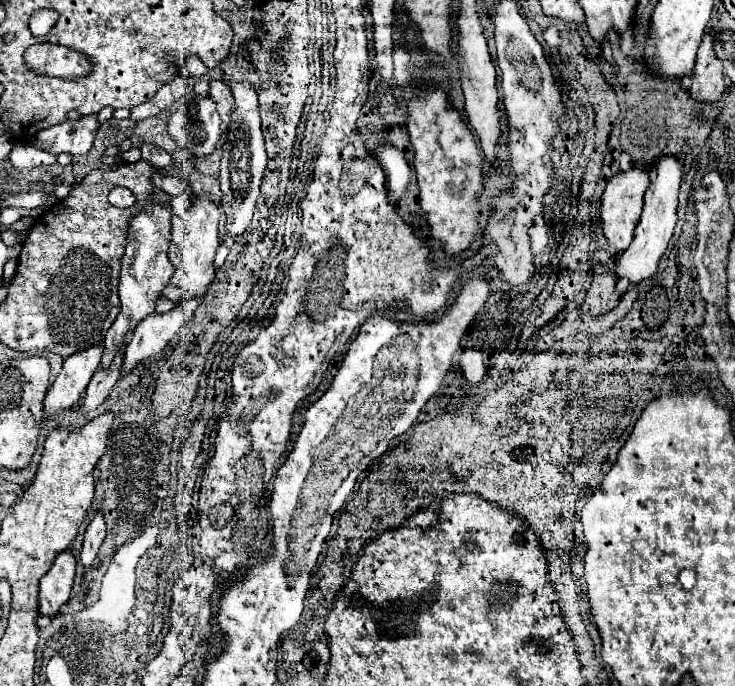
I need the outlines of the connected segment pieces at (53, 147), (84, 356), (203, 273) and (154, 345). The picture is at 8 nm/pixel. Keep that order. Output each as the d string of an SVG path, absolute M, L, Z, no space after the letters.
M86 115L78 121L64 121L50 129L38 131L38 135L30 141L30 145L44 149L52 155L60 153L82 155L92 149L96 131L98 131L96 115Z
M94 345L82 353L70 355L64 359L64 367L50 391L44 397L44 413L48 419L56 419L66 409L78 405L82 401L82 393L90 377L94 375L102 357L102 345Z
M192 195L192 207L184 217L172 217L172 243L170 243L170 259L174 263L174 275L172 285L176 285L182 291L182 301L196 299L202 301L206 295L208 285L214 281L214 255L220 245L218 239L218 219L220 211L218 205L212 201L202 201L202 197Z
M176 303L176 309L172 309L164 315L152 313L152 317L146 317L146 321L142 321L142 325L138 325L132 341L124 349L122 375L128 375L138 363L160 353L186 321L188 321L188 317L180 309L178 303Z

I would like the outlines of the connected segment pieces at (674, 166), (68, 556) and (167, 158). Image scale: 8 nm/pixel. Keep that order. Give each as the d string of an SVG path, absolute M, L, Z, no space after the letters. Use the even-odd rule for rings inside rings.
M662 157L656 163L656 175L650 181L650 187L644 195L644 211L634 229L634 239L630 247L616 257L616 277L628 279L630 287L636 287L640 281L652 277L658 271L662 251L666 251L676 225L676 207L678 207L678 189L682 183L682 169L674 157Z
M70 551L60 553L50 571L40 579L40 613L54 617L70 599L76 559Z
M143 147L142 159L152 163L154 167L166 167L172 163L172 155L168 152L161 152L161 148L150 149L150 147ZM145 152L145 153L144 153Z

